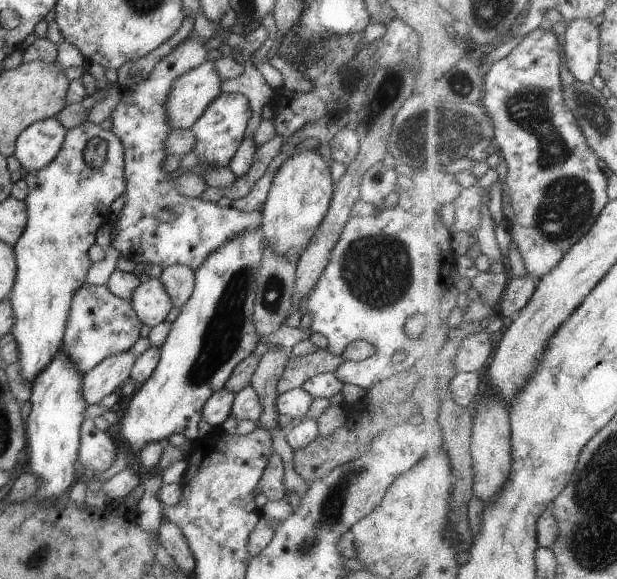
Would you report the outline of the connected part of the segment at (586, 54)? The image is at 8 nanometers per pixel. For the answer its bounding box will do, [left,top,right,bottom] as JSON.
[565,19,600,83]

